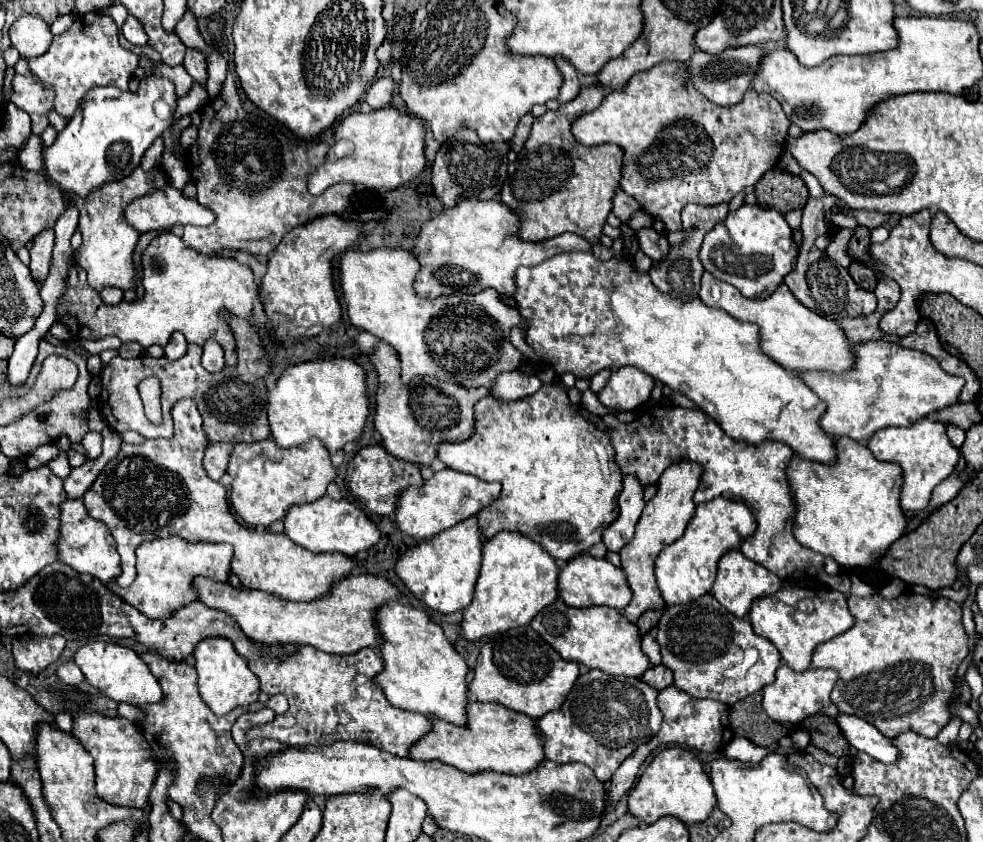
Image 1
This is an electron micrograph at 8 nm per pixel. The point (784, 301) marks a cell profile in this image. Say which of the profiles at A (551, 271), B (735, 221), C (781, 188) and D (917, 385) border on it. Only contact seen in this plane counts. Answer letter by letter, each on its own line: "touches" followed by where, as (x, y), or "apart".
A: touches (757, 330)
B: touches (738, 289)
C: apart
D: touches (832, 371)

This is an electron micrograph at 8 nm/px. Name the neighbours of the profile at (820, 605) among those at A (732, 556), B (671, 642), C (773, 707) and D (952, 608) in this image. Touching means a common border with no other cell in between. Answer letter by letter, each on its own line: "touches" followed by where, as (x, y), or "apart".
A: touches (762, 597)
B: touches (766, 638)
C: touches (794, 669)
D: touches (836, 635)

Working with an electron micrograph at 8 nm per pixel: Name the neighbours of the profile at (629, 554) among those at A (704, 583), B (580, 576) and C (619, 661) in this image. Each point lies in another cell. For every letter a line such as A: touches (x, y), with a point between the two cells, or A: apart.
A: touches (659, 554)
B: touches (627, 585)
C: touches (626, 619)

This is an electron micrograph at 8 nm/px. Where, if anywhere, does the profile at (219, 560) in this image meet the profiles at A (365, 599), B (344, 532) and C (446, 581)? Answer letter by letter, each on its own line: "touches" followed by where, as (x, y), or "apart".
A: touches (205, 577)
B: apart
C: apart

